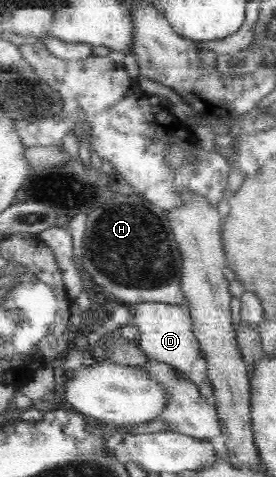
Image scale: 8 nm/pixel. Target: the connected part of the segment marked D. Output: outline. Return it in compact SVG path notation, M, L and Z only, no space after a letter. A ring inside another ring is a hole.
M139 302L129 304L130 324L139 331L138 347L150 358L170 365L183 379L189 379L198 385L199 391L206 398L213 397L213 385L207 371L207 360L193 330L190 307L165 302Z

